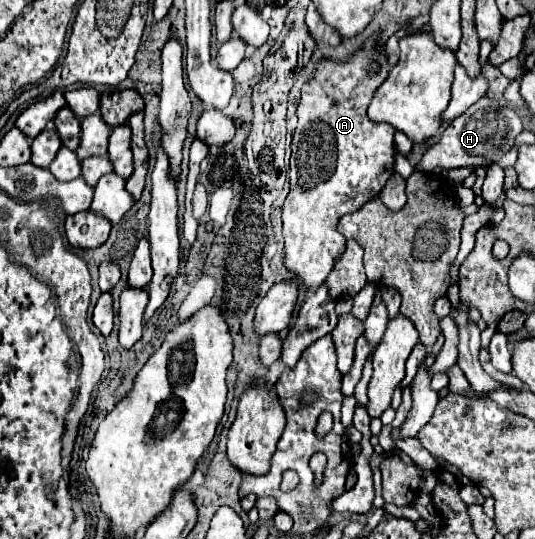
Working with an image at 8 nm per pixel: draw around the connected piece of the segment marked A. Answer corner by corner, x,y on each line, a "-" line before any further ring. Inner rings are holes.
373,35
347,61
333,61
325,57
319,59
311,77
301,87
301,101
297,107
299,123
291,141
291,191
283,205
283,237
285,265
289,271
297,273
307,287
319,287
345,251
345,237
337,231
339,219
345,213
359,211
367,201
375,199
389,177
395,173
395,131
389,125
373,123
367,117
367,105
371,103
381,83
387,79
389,71
391,65
387,61
385,45
381,45
379,37

